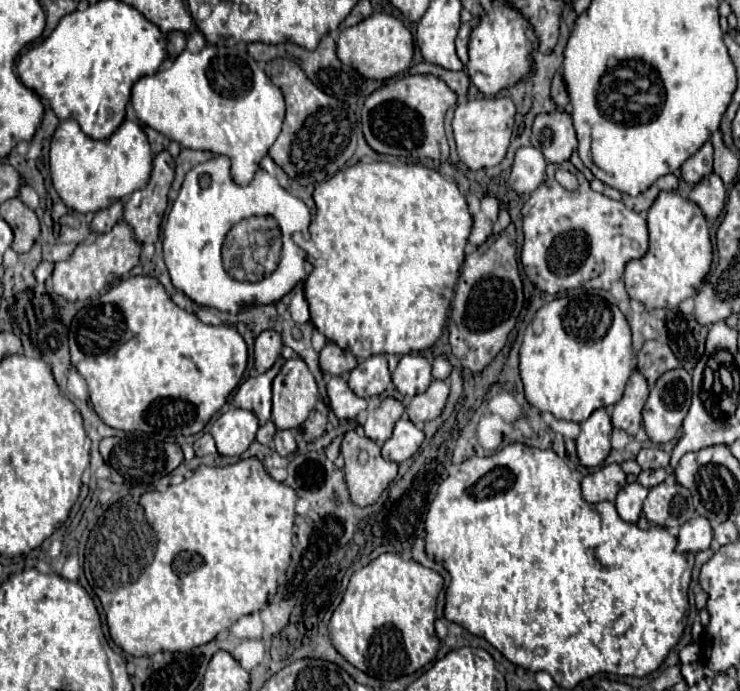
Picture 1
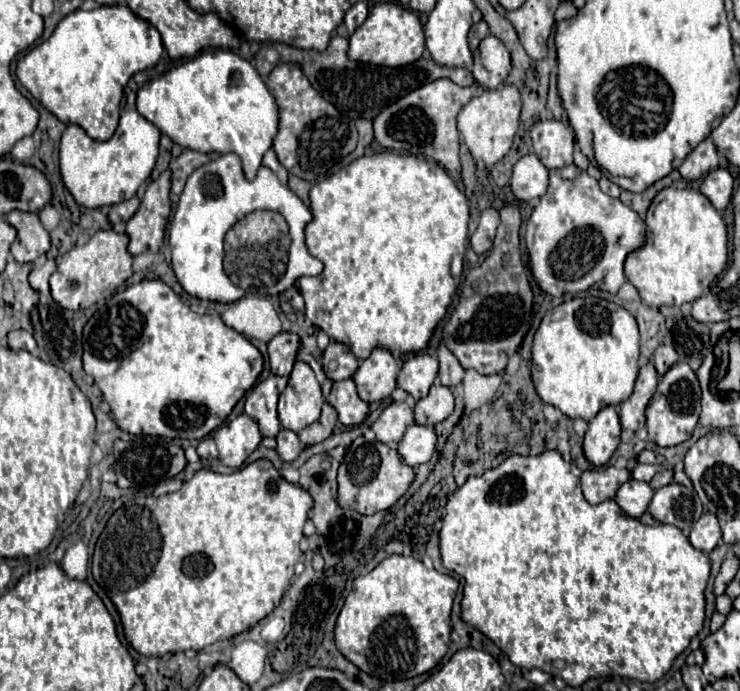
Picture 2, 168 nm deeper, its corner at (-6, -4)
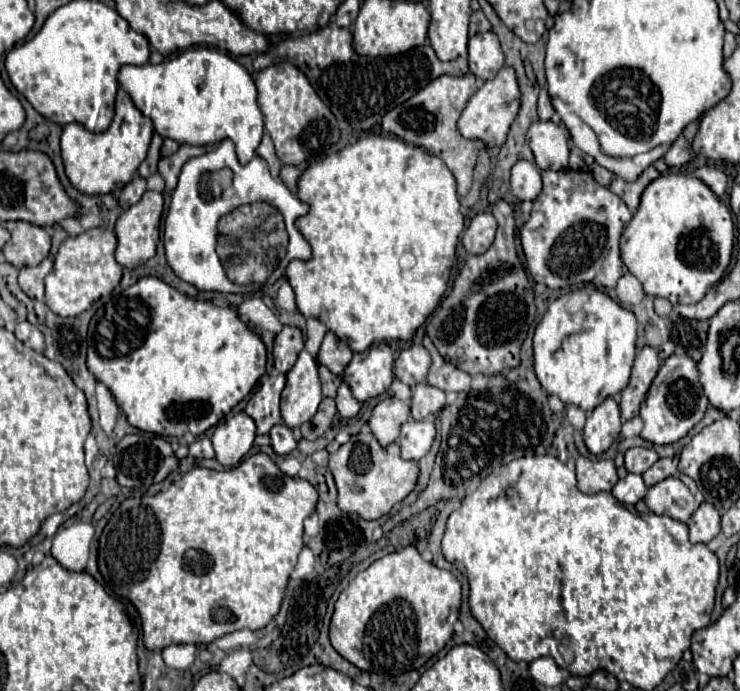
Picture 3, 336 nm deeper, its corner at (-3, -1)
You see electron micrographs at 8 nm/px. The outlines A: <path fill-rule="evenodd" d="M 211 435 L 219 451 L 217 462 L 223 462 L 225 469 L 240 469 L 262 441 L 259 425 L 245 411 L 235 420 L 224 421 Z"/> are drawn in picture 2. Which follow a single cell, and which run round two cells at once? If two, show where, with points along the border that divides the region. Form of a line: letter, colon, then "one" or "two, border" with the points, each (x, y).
A: one

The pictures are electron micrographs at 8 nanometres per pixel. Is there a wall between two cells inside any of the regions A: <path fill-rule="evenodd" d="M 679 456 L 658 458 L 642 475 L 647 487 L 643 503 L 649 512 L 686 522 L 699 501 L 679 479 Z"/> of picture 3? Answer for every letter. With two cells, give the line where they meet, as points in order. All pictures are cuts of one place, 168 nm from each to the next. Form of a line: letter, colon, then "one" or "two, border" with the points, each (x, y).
A: two, border (678, 476), (667, 476), (647, 488)

